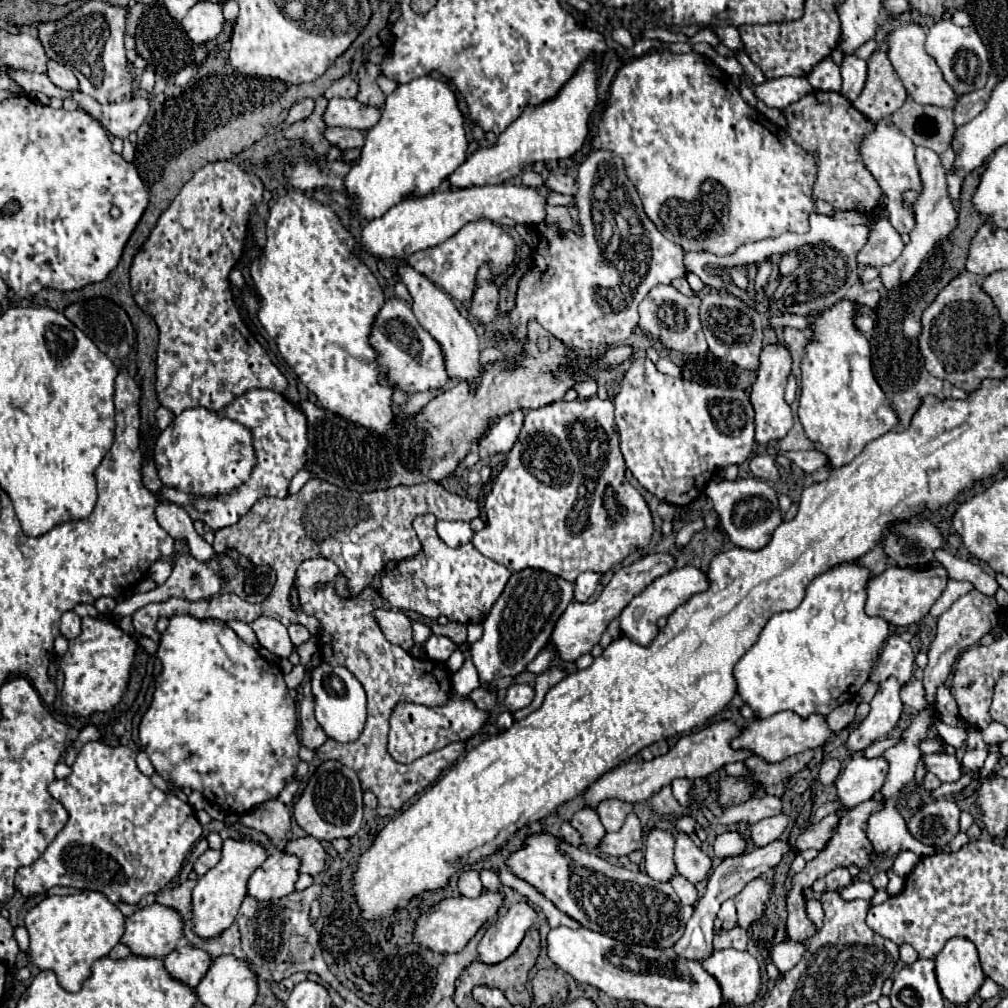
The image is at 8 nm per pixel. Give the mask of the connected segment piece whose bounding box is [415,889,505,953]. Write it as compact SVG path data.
M483 889L481 897L447 897L445 901L441 901L435 911L431 913L423 913L417 921L417 929L415 929L415 943L423 943L423 947L431 947L433 951L439 953L457 953L461 951L467 941L479 931L479 927L483 923L487 923L491 917L495 917L499 913L499 909L503 907L503 891L489 891Z

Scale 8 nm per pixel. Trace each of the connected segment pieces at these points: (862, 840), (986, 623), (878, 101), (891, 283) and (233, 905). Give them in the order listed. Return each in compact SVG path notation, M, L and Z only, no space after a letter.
M869 799L863 801L859 805L855 805L845 817L841 817L833 837L829 839L829 843L825 845L825 849L819 851L819 855L807 863L807 869L803 869L801 873L795 873L791 879L791 889L789 889L789 917L793 917L793 929L797 927L797 941L809 939L815 933L815 925L811 923L811 919L807 917L807 909L805 909L805 891L819 879L825 877L827 873L831 873L837 867L849 867L849 865L857 865L857 867L869 867L873 857L875 857L875 849L871 845L871 841L867 839L867 819L883 809L883 801L881 799Z
M973 589L967 595L959 597L937 621L937 635L935 641L929 647L929 665L925 667L925 677L923 677L923 687L925 687L925 695L931 703L931 707L935 707L935 687L939 687L939 683L943 683L955 663L955 659L959 657L961 651L965 651L967 647L973 647L979 643L979 639L991 631L993 623L997 621L997 603L993 597L983 595L981 591Z
M877 49L867 61L867 81L853 105L871 121L881 121L895 113L907 99L907 91L895 73L887 53Z
M917 147L915 151L915 159L917 159L917 167L919 167L919 173L921 173L921 181L923 181L923 187L925 191L919 195L917 203L915 203L915 217L917 217L917 227L915 231L911 233L911 241L905 245L903 253L899 259L895 259L891 265L885 265L879 269L879 277L883 281L883 287L885 289L893 289L905 281L909 281L915 271L919 269L921 261L937 247L937 243L941 239L945 239L953 229L955 229L955 219L957 219L957 211L951 203L951 197L949 197L949 185L947 185L947 171L939 159L939 155L933 151L933 149L927 149L927 147Z
M225 839L223 841L223 853L221 861L209 869L205 875L197 879L197 885L193 889L193 917L195 927L193 931L201 937L215 937L219 931L227 929L239 911L241 901L247 895L247 881L251 873L267 859L267 851L263 845L255 841L241 841L241 839Z

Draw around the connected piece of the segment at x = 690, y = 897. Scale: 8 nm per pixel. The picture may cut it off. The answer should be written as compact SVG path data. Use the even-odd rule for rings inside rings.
M675 875L669 883L671 883L673 889L677 891L677 895L679 895L679 899L681 899L683 905L695 905L695 903L697 903L697 889L695 889L695 885L689 883L685 877Z

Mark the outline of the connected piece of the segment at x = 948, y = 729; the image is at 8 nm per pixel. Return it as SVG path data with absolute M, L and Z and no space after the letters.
M931 713L931 717L933 717L933 725L937 727L939 735L941 735L951 747L959 749L959 747L965 745L965 739L967 739L965 727L951 727L951 725L945 725L945 723L943 723L941 719L937 719L933 713Z

